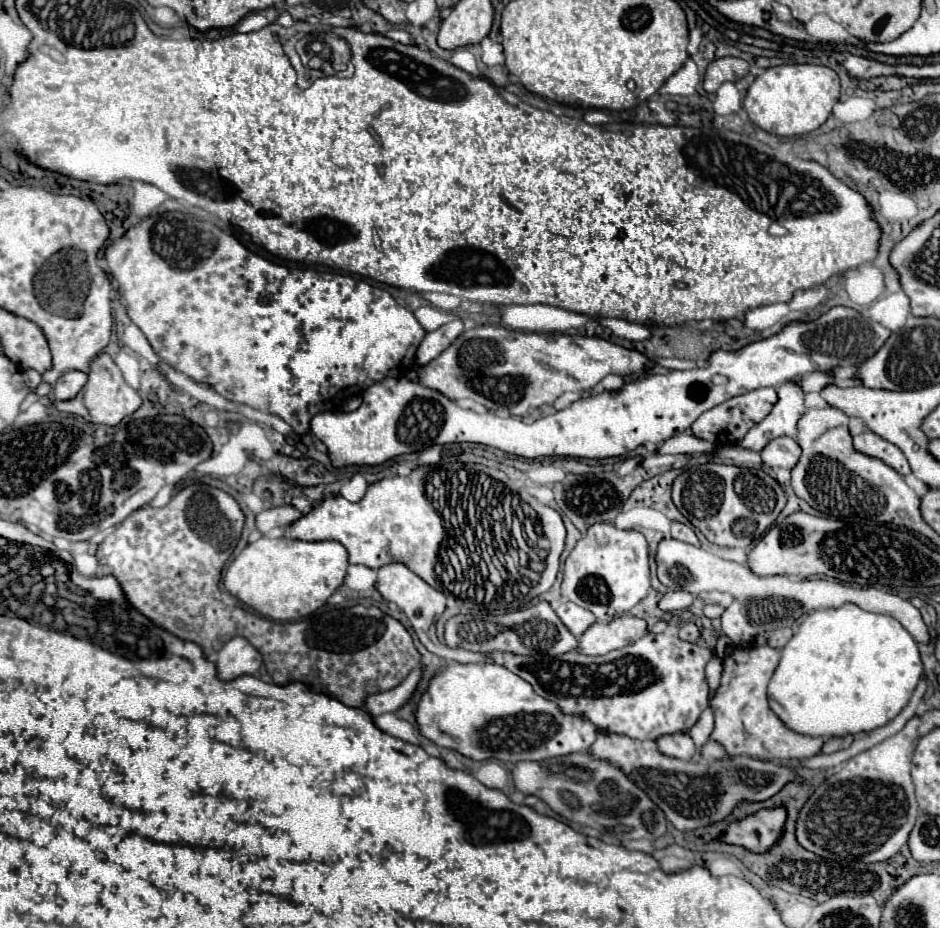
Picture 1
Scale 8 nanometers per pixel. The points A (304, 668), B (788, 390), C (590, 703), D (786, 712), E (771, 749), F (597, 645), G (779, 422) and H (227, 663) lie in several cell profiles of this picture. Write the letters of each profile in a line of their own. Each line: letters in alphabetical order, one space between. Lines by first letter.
A
B G
C
D
E
F
H

